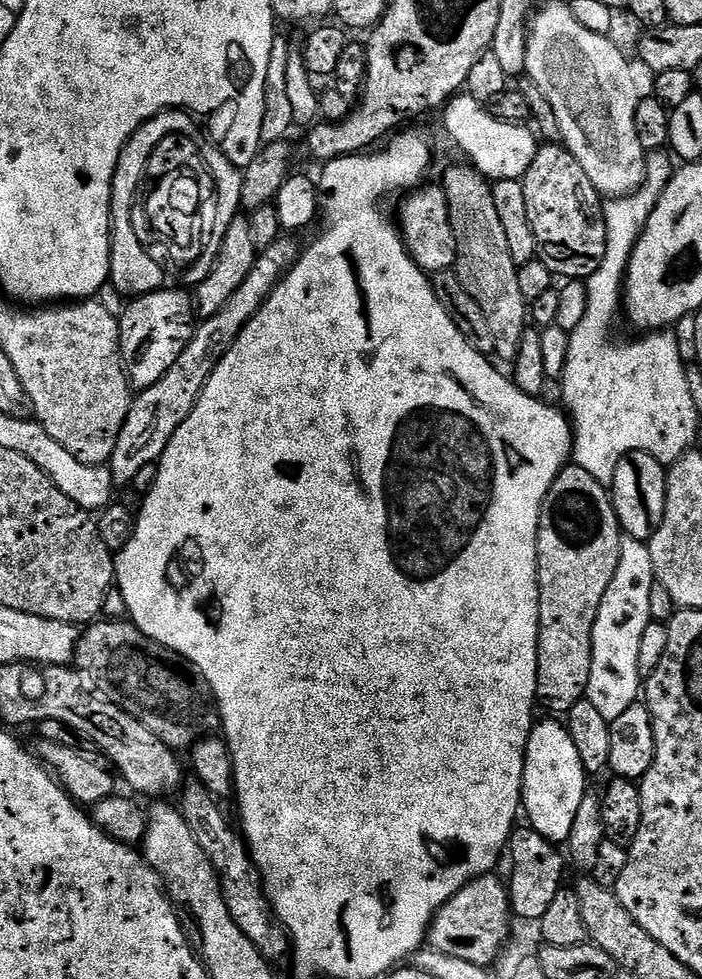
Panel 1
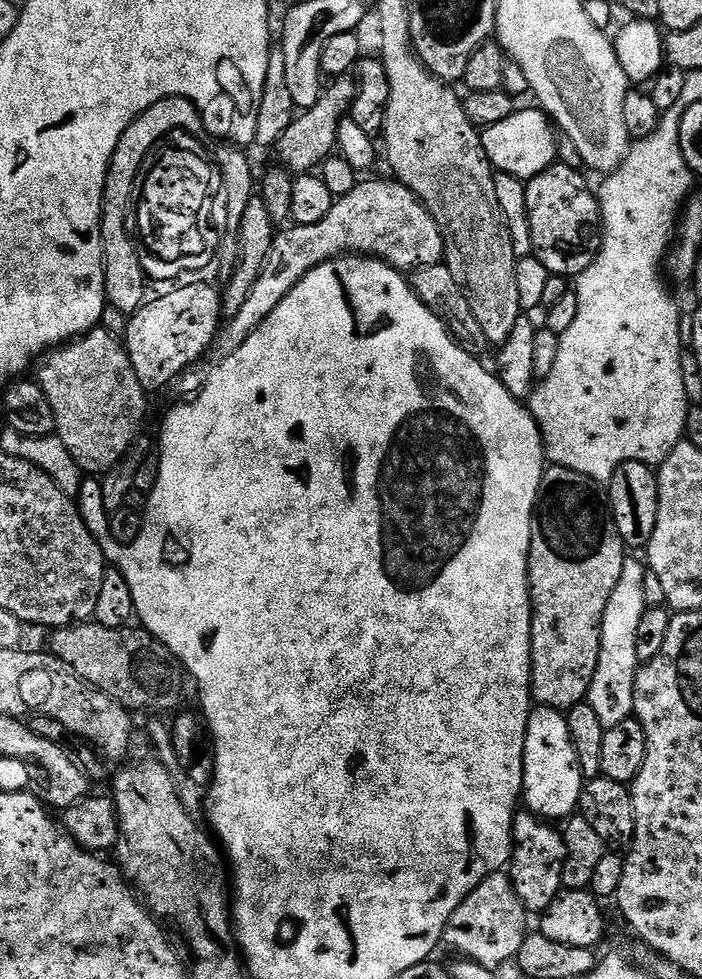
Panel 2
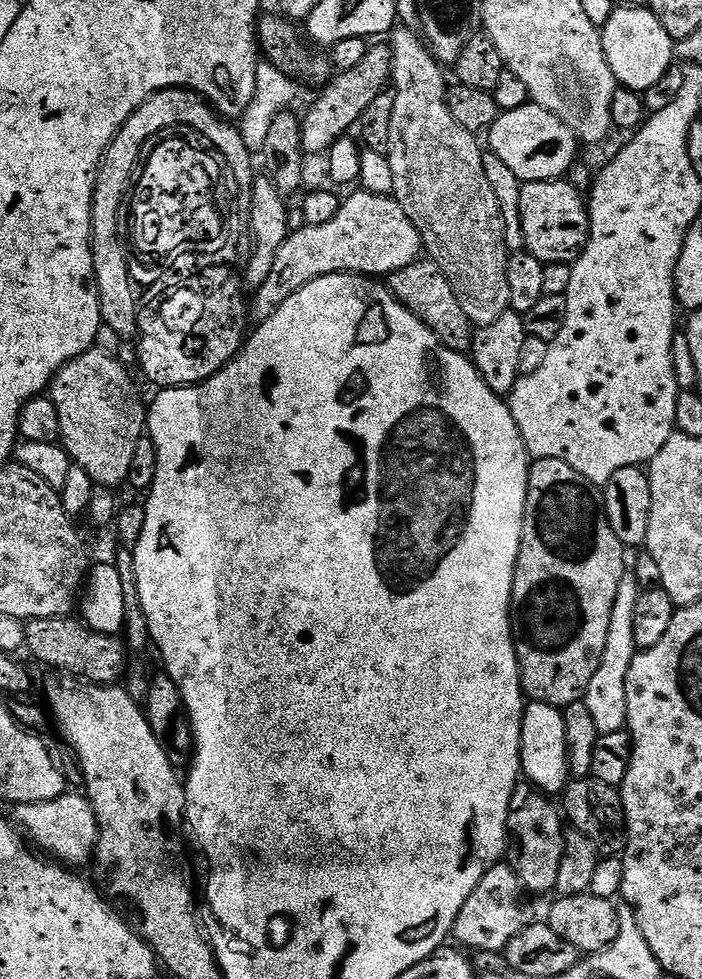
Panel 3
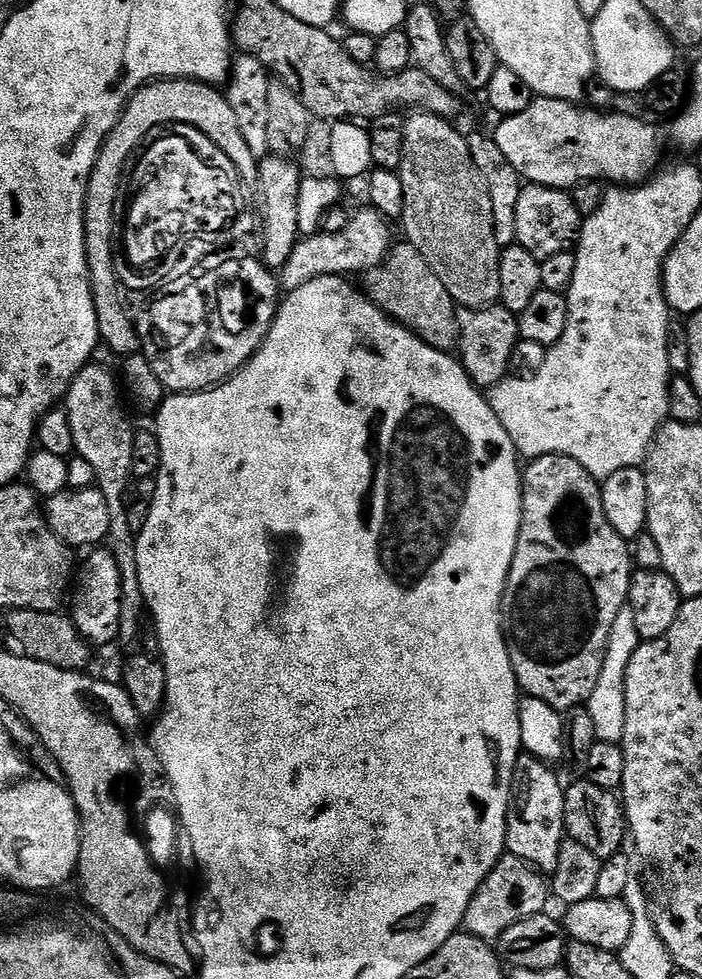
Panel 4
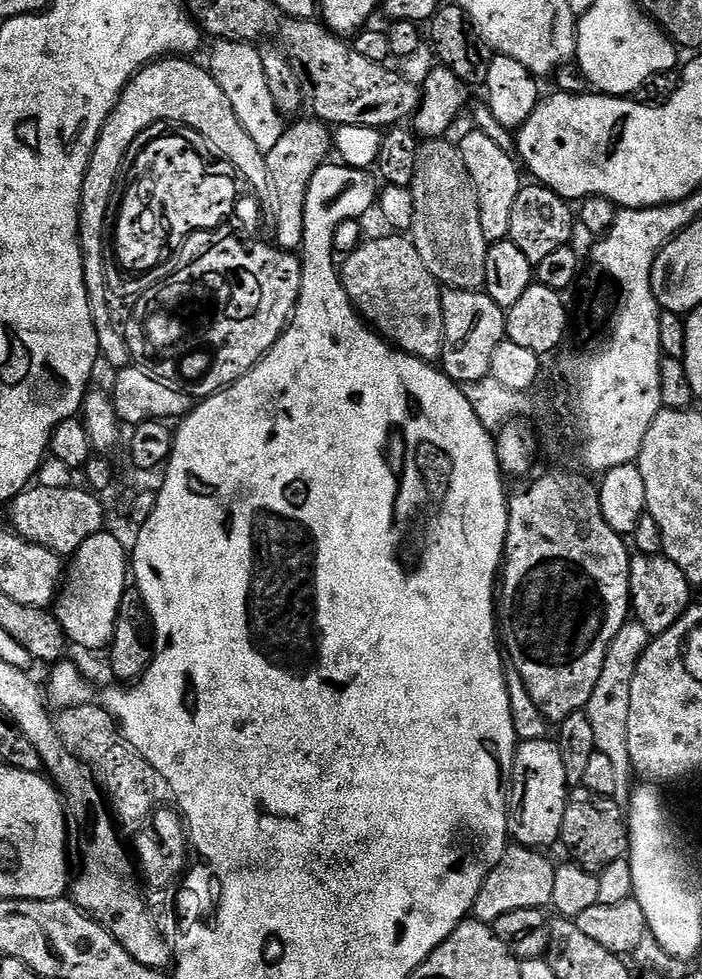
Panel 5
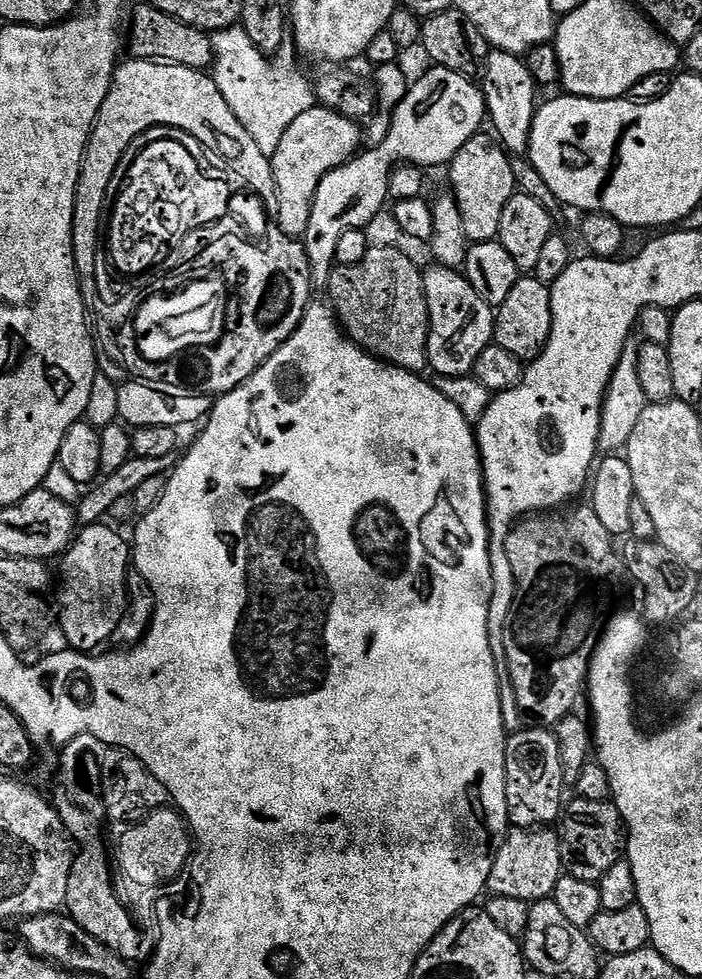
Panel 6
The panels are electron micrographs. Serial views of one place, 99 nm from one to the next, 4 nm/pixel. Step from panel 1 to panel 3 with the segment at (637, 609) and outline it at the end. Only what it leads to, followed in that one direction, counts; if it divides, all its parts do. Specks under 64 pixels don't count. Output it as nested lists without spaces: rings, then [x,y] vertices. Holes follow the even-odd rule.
[[[626,574],[618,588],[618,598],[614,602],[614,614],[610,616],[610,634],[606,634],[606,650],[602,650],[602,662],[598,674],[590,678],[588,692],[583,703],[594,718],[594,726],[600,732],[625,731],[628,715],[626,714],[626,674],[630,674],[630,662],[634,662],[638,651],[634,642],[634,606],[641,594],[641,587],[635,575]]]

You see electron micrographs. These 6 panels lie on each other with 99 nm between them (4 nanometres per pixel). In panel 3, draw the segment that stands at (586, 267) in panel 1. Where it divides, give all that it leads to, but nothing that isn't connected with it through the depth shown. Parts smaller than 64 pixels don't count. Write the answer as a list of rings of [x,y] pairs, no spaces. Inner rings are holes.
[[[566,178],[529,180],[520,189],[524,248],[546,264],[575,264],[588,245],[588,206],[585,197]]]

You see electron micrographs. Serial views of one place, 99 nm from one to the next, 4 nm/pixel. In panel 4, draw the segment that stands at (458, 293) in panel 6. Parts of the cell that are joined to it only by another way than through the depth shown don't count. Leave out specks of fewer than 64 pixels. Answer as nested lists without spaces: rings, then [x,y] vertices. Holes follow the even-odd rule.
[[[502,306],[491,308],[460,308],[456,313],[460,339],[458,359],[477,388],[487,390],[502,382],[512,368],[514,346],[520,338],[520,321],[517,313]]]

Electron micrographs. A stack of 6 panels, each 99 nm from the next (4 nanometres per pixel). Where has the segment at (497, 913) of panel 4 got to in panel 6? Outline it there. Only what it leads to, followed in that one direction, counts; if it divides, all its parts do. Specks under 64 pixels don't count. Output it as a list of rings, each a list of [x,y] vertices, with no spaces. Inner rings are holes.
[[[548,826],[539,828],[517,828],[513,827],[500,843],[496,851],[496,861],[492,867],[492,873],[488,879],[487,891],[492,896],[506,896],[535,902],[546,900],[551,897],[552,892],[558,886],[562,873],[566,868],[566,853],[562,847],[562,840],[559,835],[552,833],[553,829]]]

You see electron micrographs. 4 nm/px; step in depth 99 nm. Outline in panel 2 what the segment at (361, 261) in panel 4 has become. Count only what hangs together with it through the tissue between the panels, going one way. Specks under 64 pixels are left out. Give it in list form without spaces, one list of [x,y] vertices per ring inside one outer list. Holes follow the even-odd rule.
[[[395,178],[358,182],[344,196],[333,203],[330,214],[322,222],[284,226],[273,235],[266,262],[258,274],[258,282],[250,289],[250,298],[242,302],[242,310],[234,318],[224,320],[214,341],[214,352],[223,358],[234,354],[266,318],[310,274],[310,270],[337,256],[363,254],[384,260],[391,268],[411,274],[422,266],[441,263],[444,259],[444,243],[438,224],[426,210],[426,206],[411,190]]]

